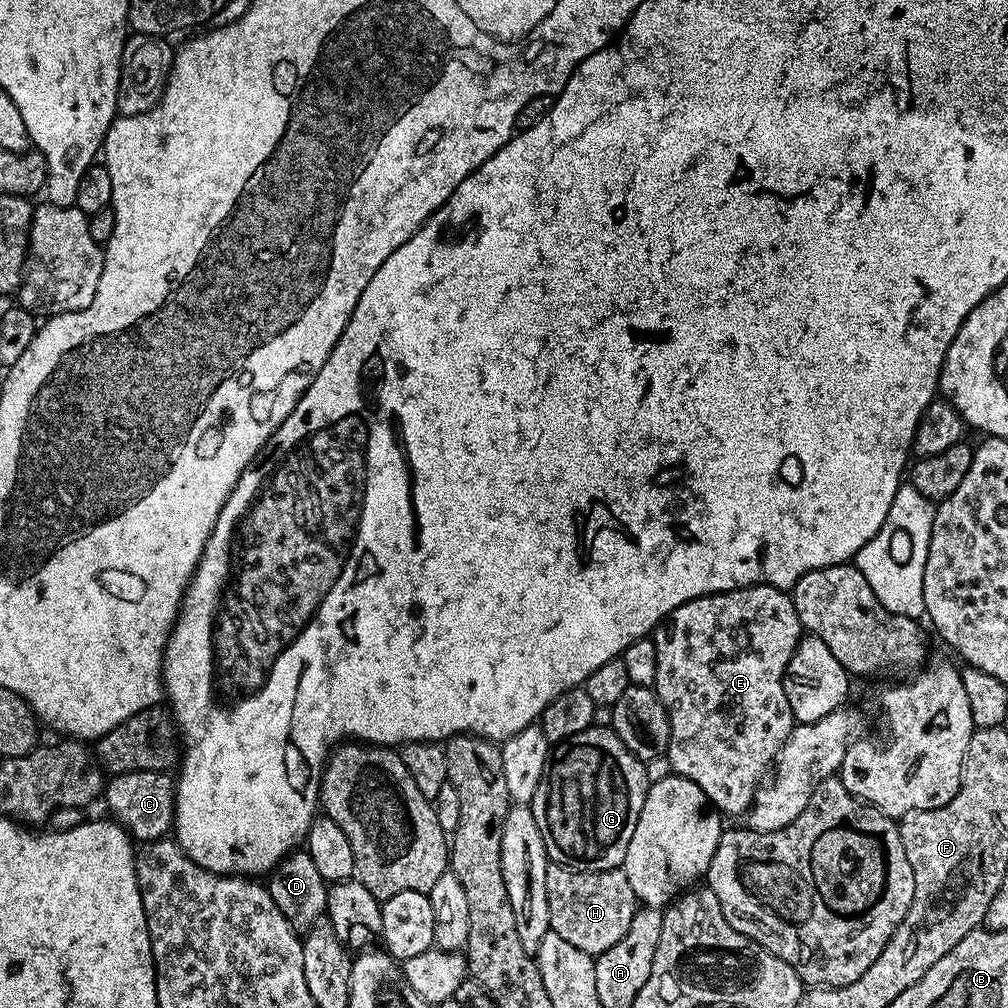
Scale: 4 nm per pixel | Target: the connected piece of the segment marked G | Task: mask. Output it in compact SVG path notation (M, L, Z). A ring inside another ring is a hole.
M593 726L574 734L568 740L559 741L551 749L548 770L538 786L531 802L531 810L542 830L542 842L553 864L575 868L577 872L605 872L620 868L626 858L626 846L634 838L634 826L638 826L639 814L649 788L645 761L639 760L608 726Z

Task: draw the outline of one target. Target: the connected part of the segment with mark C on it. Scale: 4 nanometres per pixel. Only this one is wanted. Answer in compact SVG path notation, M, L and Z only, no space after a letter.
M121 772L113 775L104 785L102 804L109 808L111 819L120 824L133 841L159 840L169 835L176 818L176 785L168 772Z

